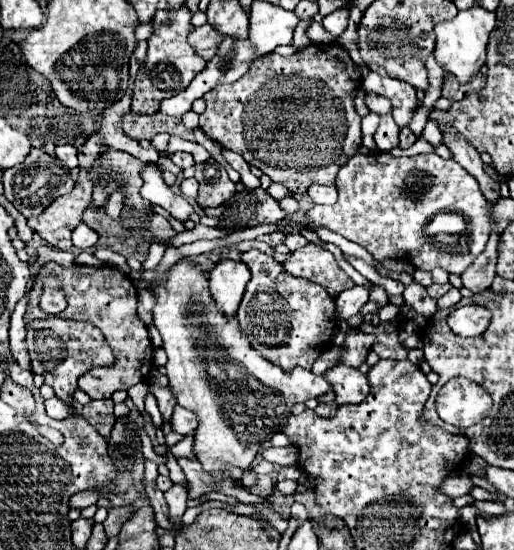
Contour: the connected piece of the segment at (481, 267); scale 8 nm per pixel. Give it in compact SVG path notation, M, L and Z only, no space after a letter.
M492 231L490 241L484 249L484 253L478 255L478 259L474 259L474 265L470 265L470 269L466 269L466 273L462 273L462 283L466 289L470 289L472 293L482 293L492 285L492 279L496 277L496 257L498 257L498 235L496 231Z

